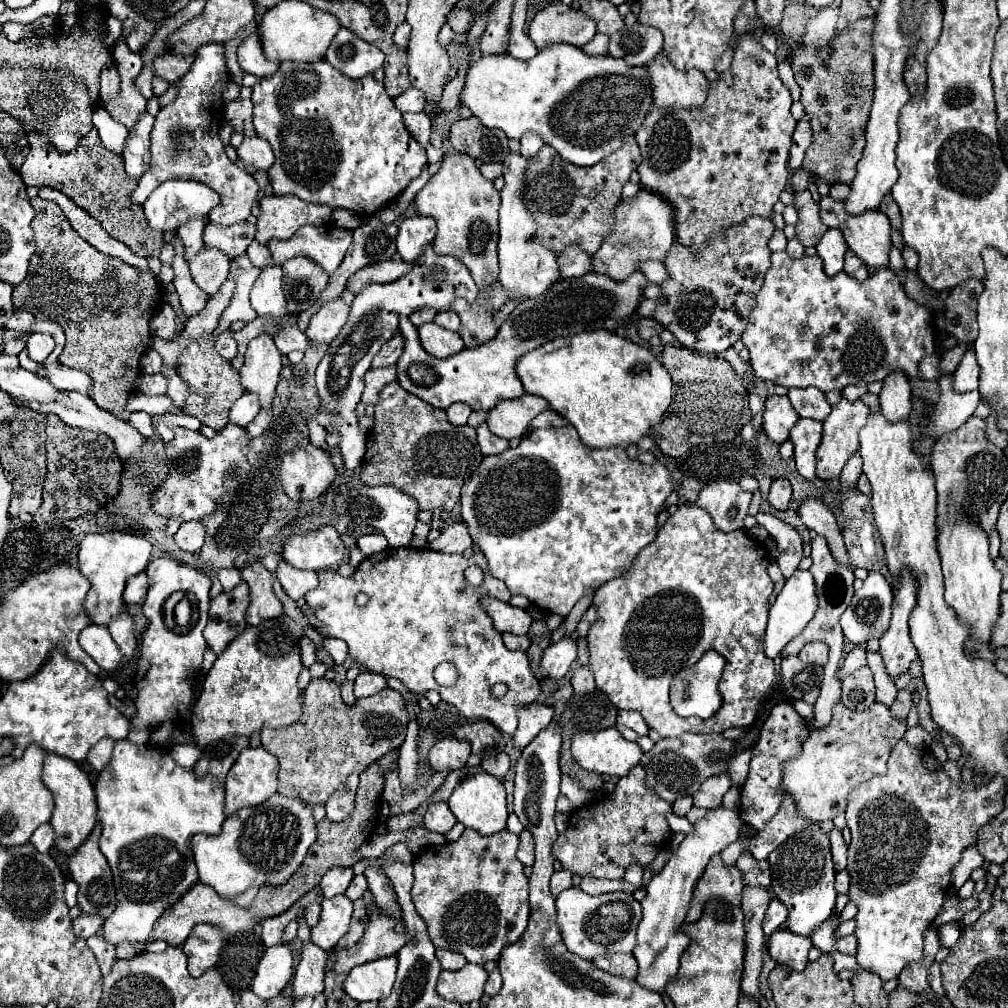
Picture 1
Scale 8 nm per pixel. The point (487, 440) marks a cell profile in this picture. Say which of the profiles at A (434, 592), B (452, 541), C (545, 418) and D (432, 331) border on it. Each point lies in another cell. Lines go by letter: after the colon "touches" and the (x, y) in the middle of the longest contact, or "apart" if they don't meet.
A: apart
B: apart
C: apart
D: apart

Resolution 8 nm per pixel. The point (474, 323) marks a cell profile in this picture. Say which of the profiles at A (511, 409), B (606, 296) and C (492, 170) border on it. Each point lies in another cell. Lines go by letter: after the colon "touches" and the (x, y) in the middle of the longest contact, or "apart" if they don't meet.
A: apart
B: touches (485, 341)
C: apart

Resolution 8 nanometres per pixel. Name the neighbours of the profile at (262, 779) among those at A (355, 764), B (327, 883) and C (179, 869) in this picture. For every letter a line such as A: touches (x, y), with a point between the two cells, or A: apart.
A: touches (278, 763)
B: apart
C: touches (224, 801)

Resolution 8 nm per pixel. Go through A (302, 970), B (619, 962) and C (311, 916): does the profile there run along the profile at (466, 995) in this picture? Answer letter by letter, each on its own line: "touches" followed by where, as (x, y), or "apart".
A: apart
B: apart
C: apart

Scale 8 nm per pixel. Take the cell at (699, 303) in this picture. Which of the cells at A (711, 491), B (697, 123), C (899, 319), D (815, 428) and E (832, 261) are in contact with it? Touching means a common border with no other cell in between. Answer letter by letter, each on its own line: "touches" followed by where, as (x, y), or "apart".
A: apart
B: touches (744, 220)
C: touches (754, 297)
D: apart
E: apart

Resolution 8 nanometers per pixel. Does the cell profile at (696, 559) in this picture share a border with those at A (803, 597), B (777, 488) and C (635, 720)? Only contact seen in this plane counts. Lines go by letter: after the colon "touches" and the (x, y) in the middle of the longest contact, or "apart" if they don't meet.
A: touches (764, 635)
B: apart
C: touches (638, 713)

